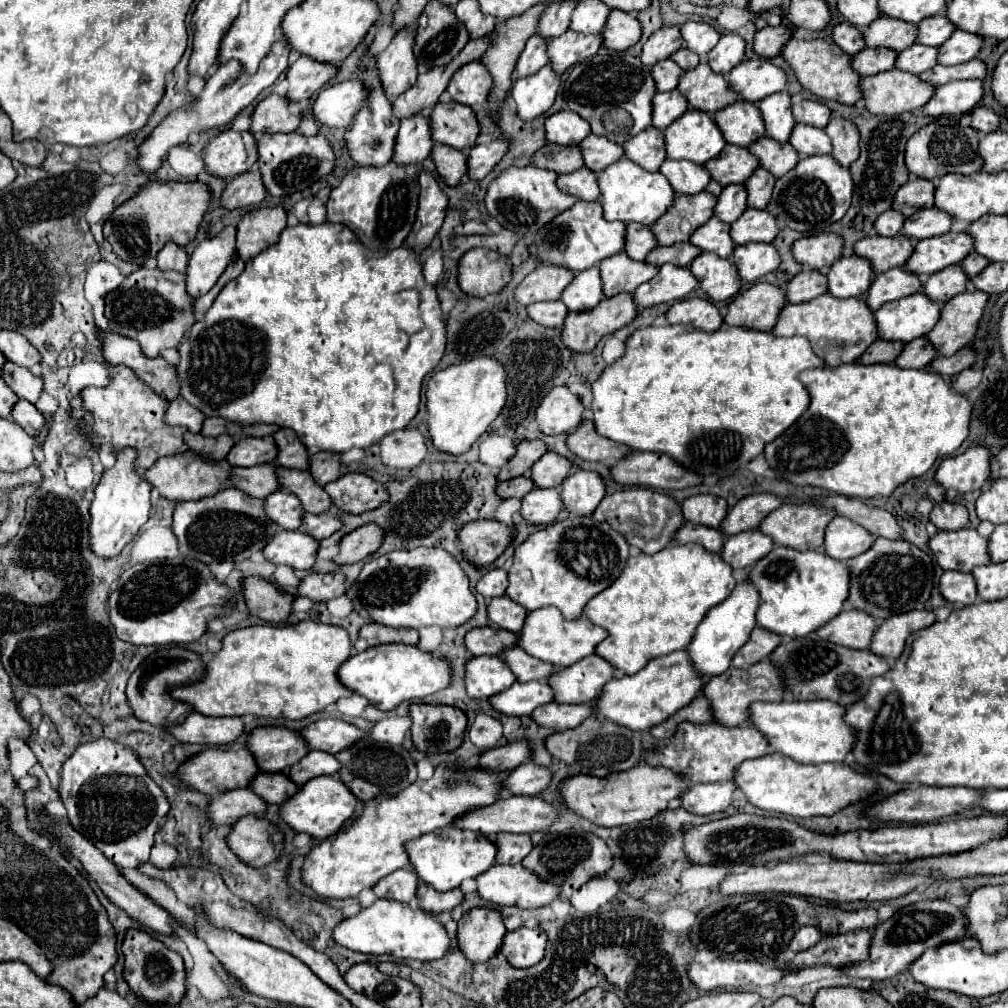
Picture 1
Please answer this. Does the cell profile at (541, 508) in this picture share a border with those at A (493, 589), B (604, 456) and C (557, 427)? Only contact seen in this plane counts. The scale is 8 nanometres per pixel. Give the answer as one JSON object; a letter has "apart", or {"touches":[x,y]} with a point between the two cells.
{"A":"apart","B":"apart","C":"apart"}

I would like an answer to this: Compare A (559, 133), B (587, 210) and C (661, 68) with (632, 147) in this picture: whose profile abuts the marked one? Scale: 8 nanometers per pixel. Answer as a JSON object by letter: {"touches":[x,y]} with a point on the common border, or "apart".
{"A":"apart","B":"apart","C":"apart"}

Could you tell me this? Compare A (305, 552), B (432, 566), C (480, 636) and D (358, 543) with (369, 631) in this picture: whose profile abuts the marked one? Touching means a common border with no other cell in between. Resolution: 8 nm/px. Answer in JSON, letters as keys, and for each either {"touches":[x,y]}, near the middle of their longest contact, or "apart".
{"A":"apart","B":{"touches":[393,627]},"C":"apart","D":"apart"}

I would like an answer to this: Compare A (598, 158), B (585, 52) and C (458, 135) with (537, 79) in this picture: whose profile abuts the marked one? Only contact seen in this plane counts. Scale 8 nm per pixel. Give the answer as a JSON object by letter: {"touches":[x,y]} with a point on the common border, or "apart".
{"A":"apart","B":{"touches":[553,68]},"C":"apart"}

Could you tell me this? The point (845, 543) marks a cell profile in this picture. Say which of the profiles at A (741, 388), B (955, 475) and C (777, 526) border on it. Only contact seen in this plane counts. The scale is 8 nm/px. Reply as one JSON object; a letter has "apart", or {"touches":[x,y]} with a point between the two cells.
{"A":"apart","B":"apart","C":{"touches":[824,532]}}

